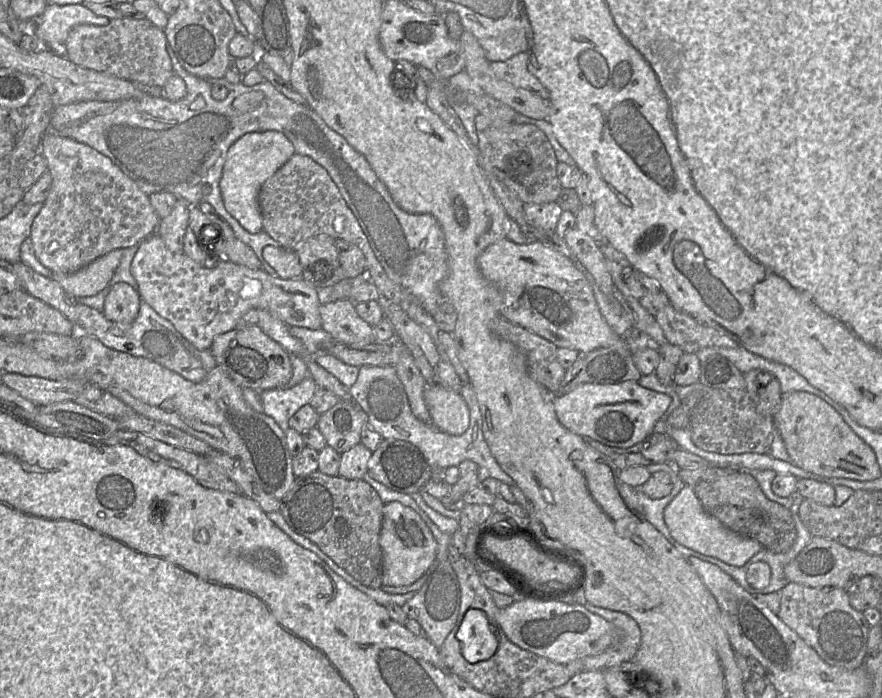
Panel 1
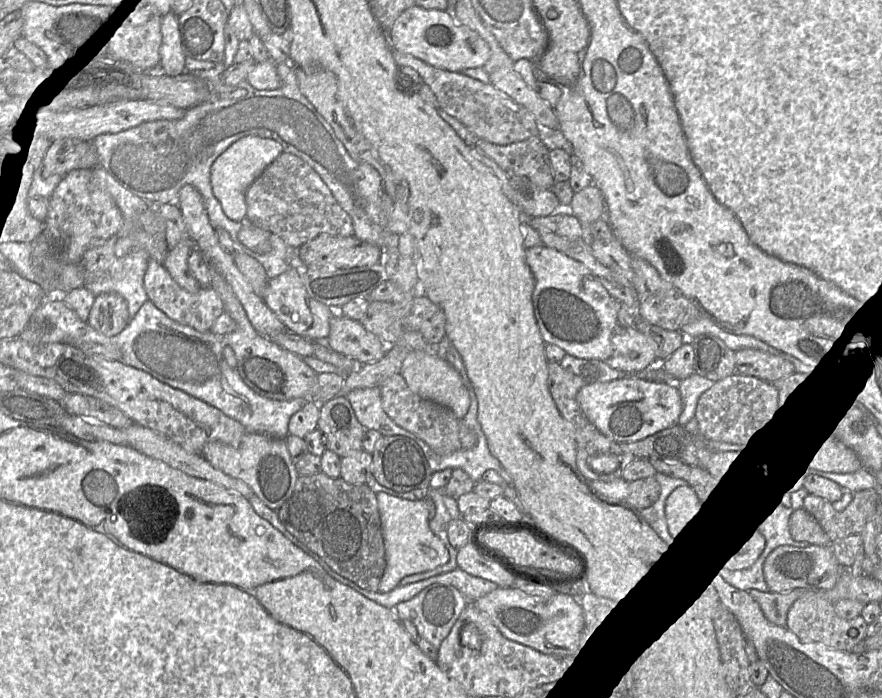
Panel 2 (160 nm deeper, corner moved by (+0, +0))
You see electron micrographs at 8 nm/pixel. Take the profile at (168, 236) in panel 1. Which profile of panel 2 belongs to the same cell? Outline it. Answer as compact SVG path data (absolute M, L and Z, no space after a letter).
M179 242L174 248L169 249L162 265L180 287L190 293L196 293L201 286L187 264L192 247L190 242Z

